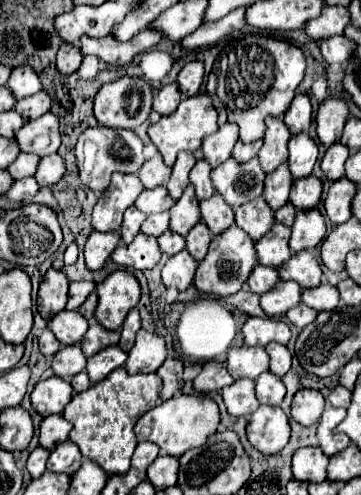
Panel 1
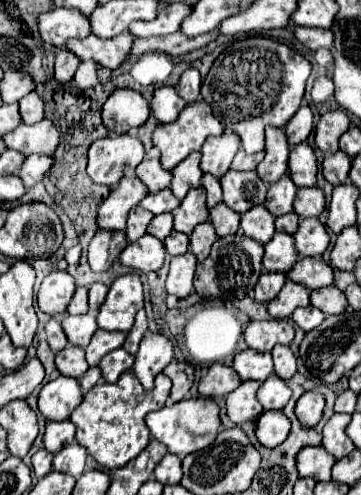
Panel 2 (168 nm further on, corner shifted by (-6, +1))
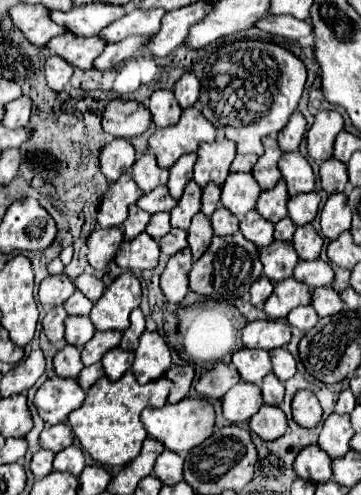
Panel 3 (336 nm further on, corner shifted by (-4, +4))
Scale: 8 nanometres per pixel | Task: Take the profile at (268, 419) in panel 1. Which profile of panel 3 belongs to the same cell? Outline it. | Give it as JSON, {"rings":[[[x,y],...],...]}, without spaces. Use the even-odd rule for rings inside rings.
{"rings":[[[262,404],[262,408],[250,418],[250,428],[262,440],[278,440],[288,428],[286,414],[276,406]]]}

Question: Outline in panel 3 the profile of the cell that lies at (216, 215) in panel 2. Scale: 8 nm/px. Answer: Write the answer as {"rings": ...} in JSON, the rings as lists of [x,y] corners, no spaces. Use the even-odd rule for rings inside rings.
{"rings":[[[220,206],[212,216],[210,216],[212,228],[216,236],[230,236],[232,232],[238,230],[240,220],[236,216],[232,216],[232,212],[228,212],[224,206]]]}

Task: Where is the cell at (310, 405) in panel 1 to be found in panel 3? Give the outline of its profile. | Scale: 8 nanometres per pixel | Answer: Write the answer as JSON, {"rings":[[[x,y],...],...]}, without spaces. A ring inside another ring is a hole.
{"rings":[[[310,390],[296,392],[292,400],[292,416],[296,424],[304,428],[316,428],[316,424],[322,420],[322,406],[316,394]]]}

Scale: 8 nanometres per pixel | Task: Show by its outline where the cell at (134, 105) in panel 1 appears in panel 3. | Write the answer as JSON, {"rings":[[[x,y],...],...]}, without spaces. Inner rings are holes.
{"rings":[[[110,100],[102,116],[104,132],[114,138],[134,138],[142,134],[150,122],[150,110],[136,100]]]}

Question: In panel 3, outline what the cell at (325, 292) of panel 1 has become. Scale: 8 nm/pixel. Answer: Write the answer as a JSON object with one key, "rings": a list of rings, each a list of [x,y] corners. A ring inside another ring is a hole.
{"rings":[[[322,286],[312,290],[312,306],[318,312],[318,316],[334,316],[342,310],[344,302],[340,300],[340,294],[332,286]]]}

